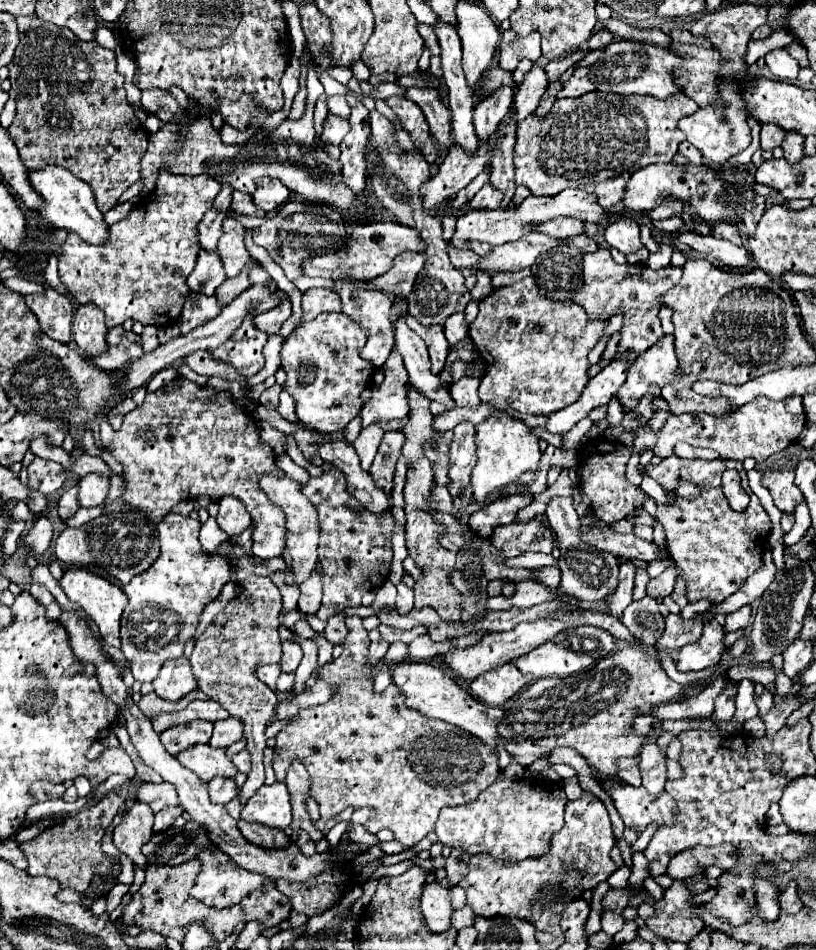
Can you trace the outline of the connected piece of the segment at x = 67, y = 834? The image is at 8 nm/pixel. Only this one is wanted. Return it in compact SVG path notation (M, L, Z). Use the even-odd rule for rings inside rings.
M121 786L117 790L107 792L99 804L87 806L81 812L67 816L63 822L57 822L49 828L45 828L37 838L23 842L21 850L27 856L31 876L47 876L59 880L61 888L73 888L77 892L85 892L89 888L89 882L93 874L107 874L115 860L111 856L105 856L101 852L101 838L105 830L109 828L111 820L117 816L119 808L129 800L127 786Z

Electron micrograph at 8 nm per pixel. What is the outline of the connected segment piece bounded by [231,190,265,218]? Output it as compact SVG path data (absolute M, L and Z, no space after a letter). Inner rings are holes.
M233 192L233 202L231 202L231 208L237 212L237 214L245 214L245 216L259 216L263 218L265 212L259 210L255 204L253 204L253 198L249 194L243 194L243 192Z

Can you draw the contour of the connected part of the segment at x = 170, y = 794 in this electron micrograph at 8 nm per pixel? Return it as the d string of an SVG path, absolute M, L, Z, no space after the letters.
M145 782L145 784L141 784L137 790L137 798L141 802L147 802L153 812L159 812L165 806L179 806L179 796L177 796L175 786L171 786L167 782L161 782L161 784Z

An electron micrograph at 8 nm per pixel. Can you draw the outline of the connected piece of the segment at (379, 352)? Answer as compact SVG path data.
M343 280L339 296L341 296L341 312L347 314L351 320L355 320L359 326L363 326L367 334L367 344L361 350L361 358L371 362L373 368L381 368L393 350L393 328L389 322L389 310L393 304L391 298L387 298L387 294L383 294L381 290L353 290L351 280Z

